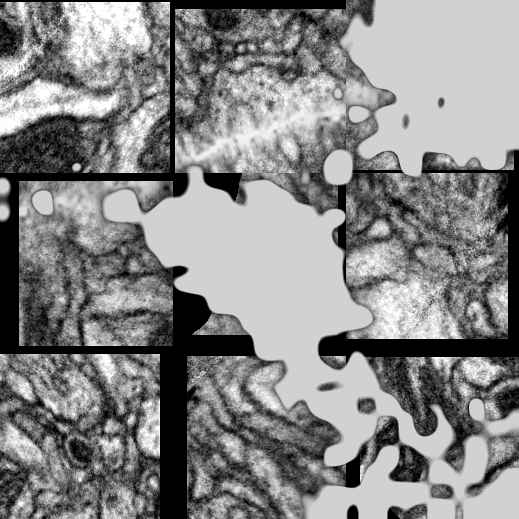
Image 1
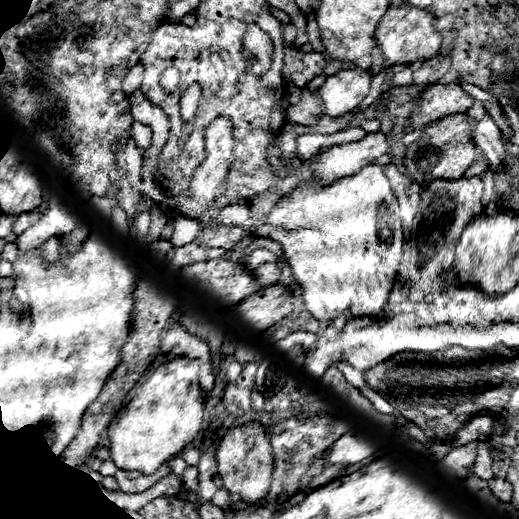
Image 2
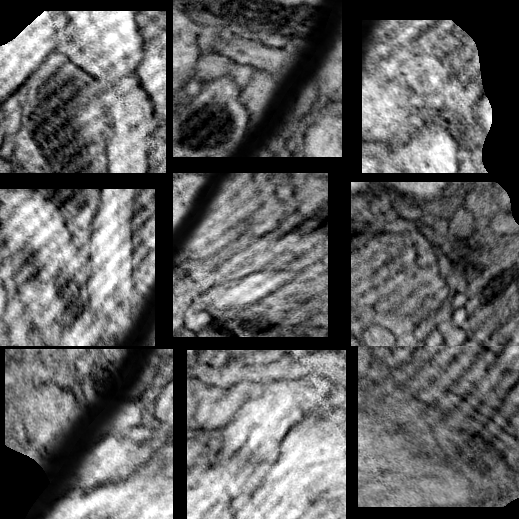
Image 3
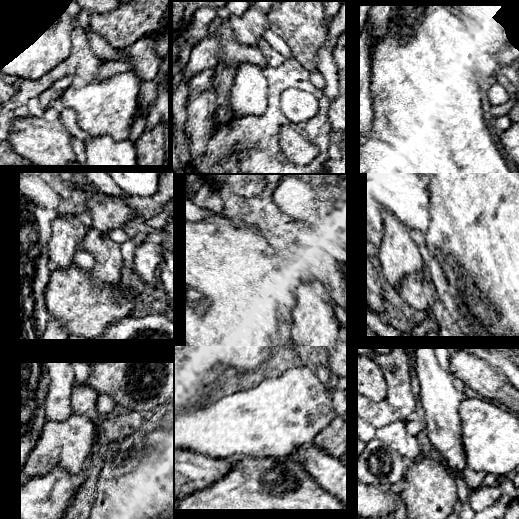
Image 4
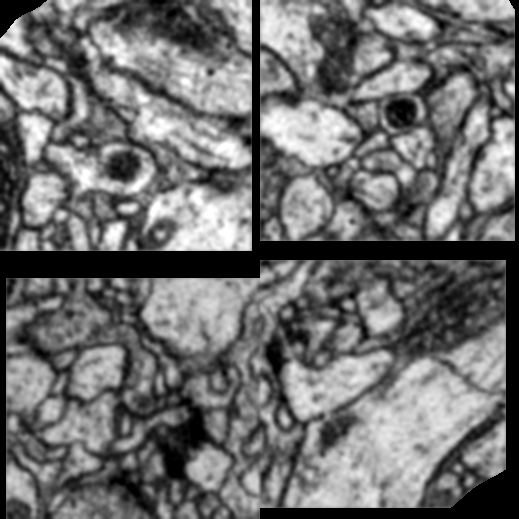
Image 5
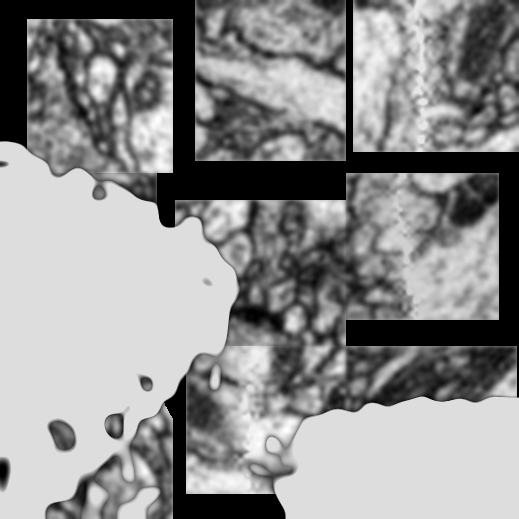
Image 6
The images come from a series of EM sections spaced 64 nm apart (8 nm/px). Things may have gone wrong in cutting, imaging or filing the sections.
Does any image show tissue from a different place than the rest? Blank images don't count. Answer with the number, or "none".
none

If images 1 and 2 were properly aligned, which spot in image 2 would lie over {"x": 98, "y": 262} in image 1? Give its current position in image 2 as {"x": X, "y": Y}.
{"x": 432, "y": 71}

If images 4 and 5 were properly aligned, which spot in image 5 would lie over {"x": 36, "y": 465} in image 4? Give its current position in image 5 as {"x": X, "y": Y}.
{"x": 15, "y": 73}

